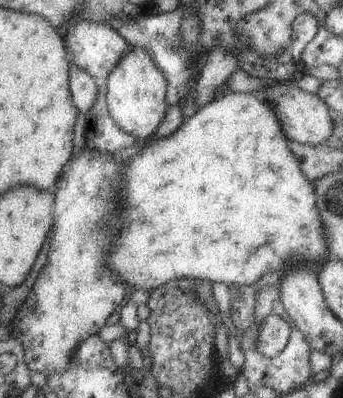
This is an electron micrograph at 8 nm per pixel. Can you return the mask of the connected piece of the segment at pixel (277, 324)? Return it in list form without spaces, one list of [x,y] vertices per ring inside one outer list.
[[[267,315],[254,340],[256,349],[266,357],[276,357],[285,350],[292,333],[288,320],[279,315]]]

